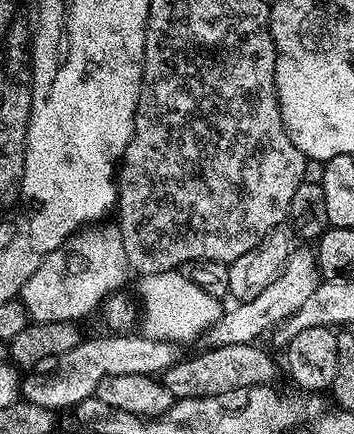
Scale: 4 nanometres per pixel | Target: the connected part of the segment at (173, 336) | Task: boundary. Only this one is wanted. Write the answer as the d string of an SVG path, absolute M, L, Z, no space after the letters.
M177 269L141 277L138 283L140 328L142 324L141 331L149 339L185 344L195 336L201 337L224 311L217 297L204 293Z

